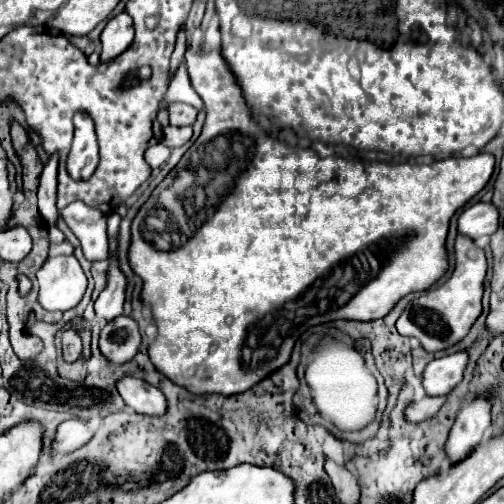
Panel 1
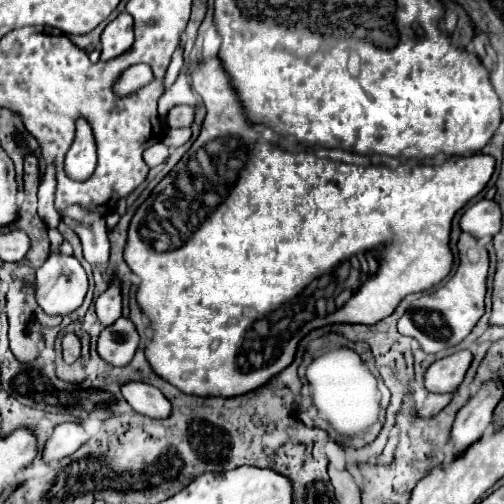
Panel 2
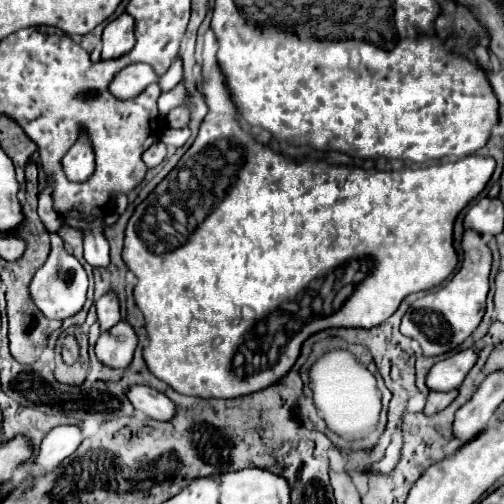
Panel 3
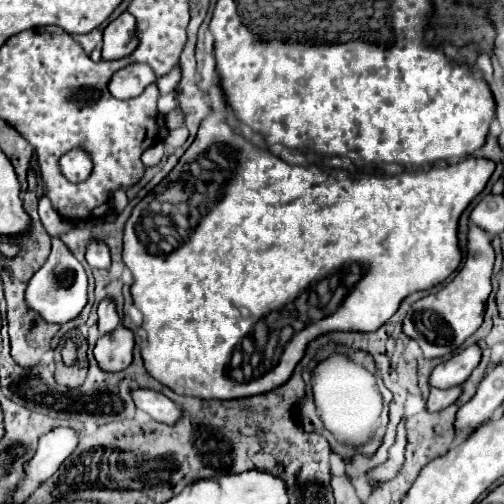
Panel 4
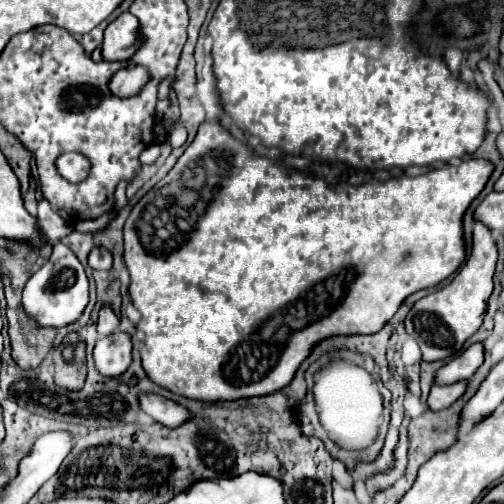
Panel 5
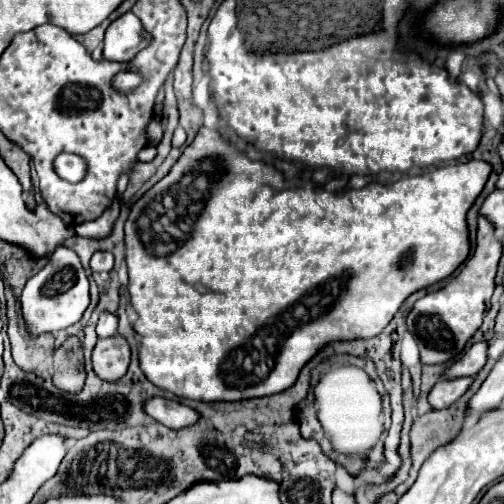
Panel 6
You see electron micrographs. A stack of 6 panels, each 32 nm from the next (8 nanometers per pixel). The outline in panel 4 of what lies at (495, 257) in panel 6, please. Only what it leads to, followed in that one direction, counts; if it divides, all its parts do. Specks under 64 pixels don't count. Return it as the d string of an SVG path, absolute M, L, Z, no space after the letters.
M472 226L468 232L466 260L458 270L458 274L452 278L452 282L448 282L442 290L428 294L412 304L412 308L404 318L402 328L410 338L414 338L420 344L424 358L432 360L432 358L444 358L456 354L464 344L464 340L480 328L486 310L486 300L492 292L490 278L494 270L494 260L496 260L496 252L492 248L492 240L482 228Z

